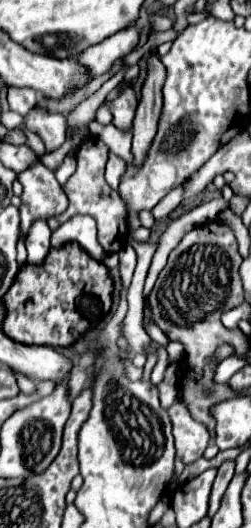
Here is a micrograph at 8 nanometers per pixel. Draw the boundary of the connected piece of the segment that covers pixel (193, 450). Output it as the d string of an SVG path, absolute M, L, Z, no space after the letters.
M177 402L169 408L169 416L173 422L173 436L175 436L175 448L177 456L185 466L199 460L209 446L209 432L201 422L195 422L187 408Z

